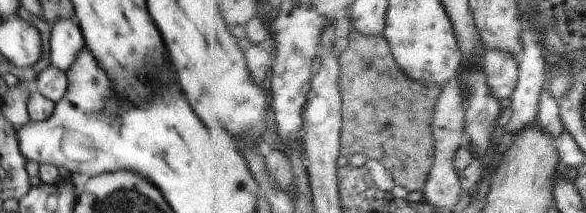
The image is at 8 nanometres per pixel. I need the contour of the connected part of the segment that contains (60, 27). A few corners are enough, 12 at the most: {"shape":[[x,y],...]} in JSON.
{"shape":[[76,20],[54,24],[54,62],[65,71],[86,48]]}

